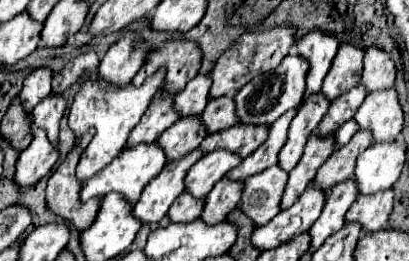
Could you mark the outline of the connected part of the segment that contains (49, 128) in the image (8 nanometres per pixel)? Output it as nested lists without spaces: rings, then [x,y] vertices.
[[[46,96],[34,110],[32,110],[32,116],[34,116],[34,124],[44,128],[48,132],[48,138],[50,142],[58,142],[58,124],[60,124],[60,118],[66,110],[66,100],[64,96]]]

